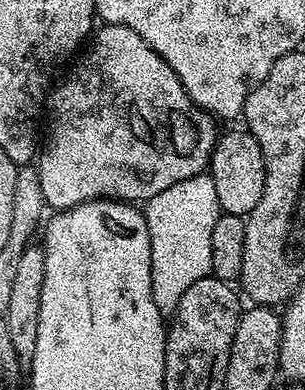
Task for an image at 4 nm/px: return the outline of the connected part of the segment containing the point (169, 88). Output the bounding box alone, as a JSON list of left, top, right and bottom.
[34,24,218,210]

